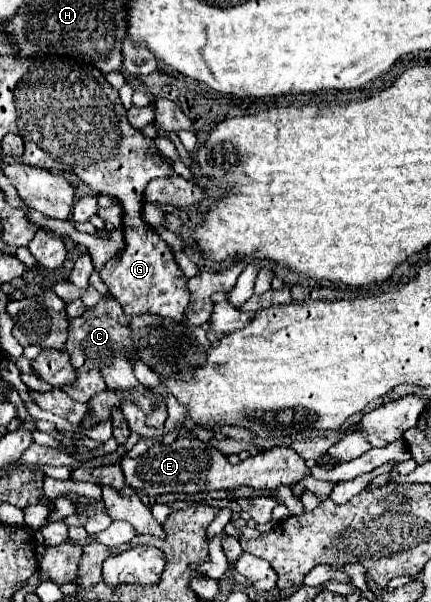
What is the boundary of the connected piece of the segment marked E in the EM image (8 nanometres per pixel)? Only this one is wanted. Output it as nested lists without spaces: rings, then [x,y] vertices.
[[[180,437],[172,445],[152,445],[146,453],[138,457],[122,457],[120,469],[124,473],[126,485],[136,493],[156,497],[166,493],[200,493],[212,489],[236,489],[242,485],[254,487],[258,491],[276,491],[280,485],[294,485],[304,477],[310,477],[310,469],[306,461],[290,447],[276,447],[270,451],[262,451],[262,455],[254,455],[238,465],[232,465],[218,449],[194,439]]]

